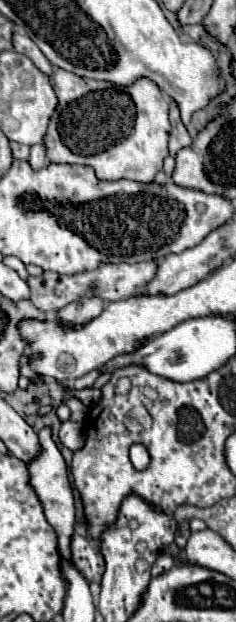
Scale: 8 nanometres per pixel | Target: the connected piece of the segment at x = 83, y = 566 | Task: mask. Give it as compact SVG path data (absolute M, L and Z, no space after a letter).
M74 533L72 563L86 581L100 583L100 579L104 575L104 557L102 557L100 549L90 545L90 541L80 533Z

